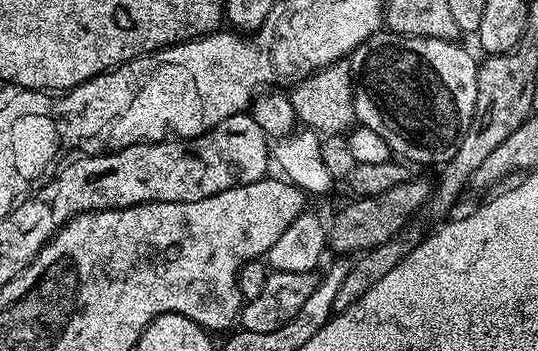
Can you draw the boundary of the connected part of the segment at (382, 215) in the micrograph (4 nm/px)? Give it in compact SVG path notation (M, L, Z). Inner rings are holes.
M412 176L405 183L397 183L397 187L389 187L389 191L385 191L381 195L373 195L372 197L360 197L351 199L351 202L336 215L332 221L329 221L329 245L332 250L336 249L336 254L347 255L343 253L351 253L350 255L358 255L367 252L368 249L376 249L379 245L384 245L387 241L396 240L400 236L399 233L411 221L411 216L418 211L419 207L433 195L433 181L427 177Z

